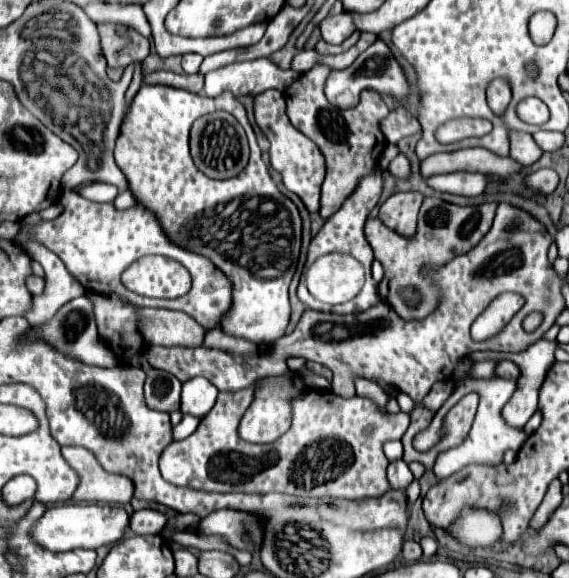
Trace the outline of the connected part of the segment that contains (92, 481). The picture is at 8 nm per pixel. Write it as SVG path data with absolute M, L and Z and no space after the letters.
M65 445L63 457L69 465L75 465L77 473L81 475L81 483L73 493L75 501L129 503L133 497L133 483L129 483L129 477L103 471L97 457L93 457L89 449L79 445Z

